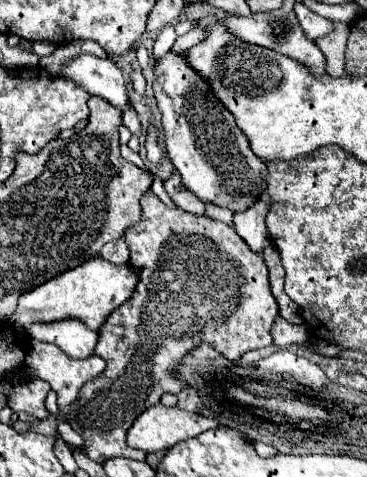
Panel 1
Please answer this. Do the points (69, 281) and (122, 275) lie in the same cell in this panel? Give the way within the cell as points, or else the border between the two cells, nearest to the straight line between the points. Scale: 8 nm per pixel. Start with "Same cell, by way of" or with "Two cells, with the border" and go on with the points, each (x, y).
Same cell, by way of (69, 279)

